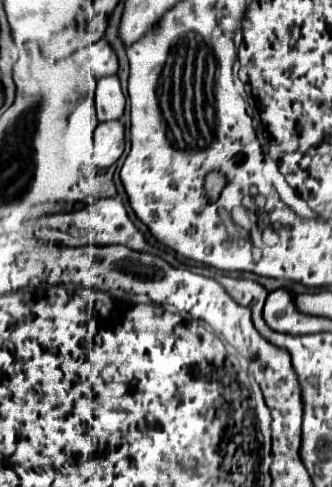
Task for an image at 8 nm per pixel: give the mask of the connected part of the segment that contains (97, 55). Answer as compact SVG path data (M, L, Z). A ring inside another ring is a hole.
M98 41L90 47L90 61L88 63L90 63L90 71L96 79L116 75L116 71L118 71L118 59L106 41Z

